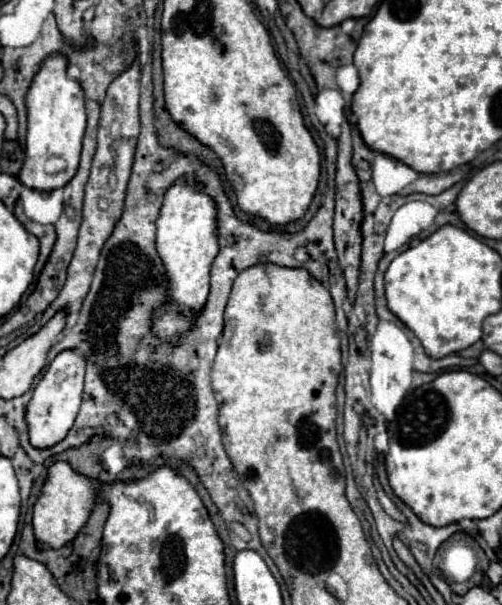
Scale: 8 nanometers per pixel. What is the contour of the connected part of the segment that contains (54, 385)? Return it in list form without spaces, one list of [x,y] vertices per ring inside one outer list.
[[[64,350],[60,352],[52,364],[48,366],[44,378],[38,382],[34,396],[28,404],[28,414],[26,422],[30,426],[30,442],[36,448],[50,448],[56,442],[64,440],[68,430],[74,424],[74,418],[78,410],[74,406],[80,406],[80,394],[82,394],[82,384],[84,384],[84,358],[76,354],[74,350]]]

